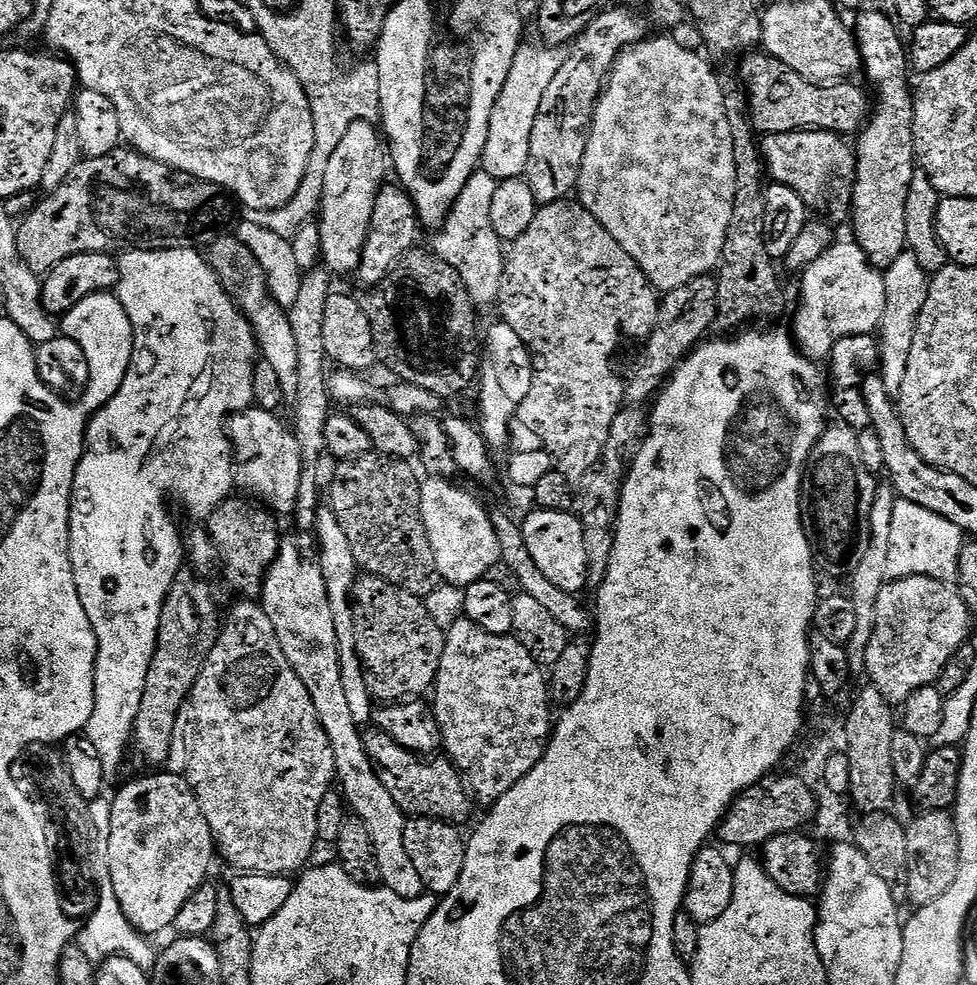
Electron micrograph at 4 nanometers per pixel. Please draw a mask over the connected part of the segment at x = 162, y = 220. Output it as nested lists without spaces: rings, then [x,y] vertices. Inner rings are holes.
[[[127,146],[116,148],[105,156],[81,161],[81,164],[73,166],[72,173],[50,196],[44,196],[37,207],[19,221],[16,237],[20,258],[28,263],[32,272],[47,274],[51,268],[58,266],[58,262],[74,258],[74,254],[116,254],[121,250],[174,250],[204,246],[227,229],[224,227],[228,224],[230,196],[214,182],[185,178],[170,166]]]

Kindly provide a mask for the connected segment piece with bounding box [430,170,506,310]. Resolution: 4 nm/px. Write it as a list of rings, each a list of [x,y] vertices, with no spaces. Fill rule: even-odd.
[[[477,170],[470,182],[466,182],[466,186],[459,189],[455,197],[456,205],[453,206],[444,229],[430,243],[431,251],[438,258],[442,258],[442,262],[450,262],[450,266],[454,266],[461,285],[467,288],[470,298],[480,310],[490,307],[491,304],[493,307],[499,301],[504,277],[506,244],[494,230],[494,222],[490,222],[490,206],[494,202],[497,183],[486,171]]]

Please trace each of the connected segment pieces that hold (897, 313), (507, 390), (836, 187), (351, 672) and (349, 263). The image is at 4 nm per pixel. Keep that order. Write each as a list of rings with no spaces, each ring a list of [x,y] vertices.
[[[906,250],[894,262],[889,264],[883,273],[886,288],[886,308],[878,329],[878,343],[880,355],[878,357],[878,374],[882,382],[886,382],[886,390],[893,398],[899,397],[902,390],[902,382],[906,382],[906,366],[910,366],[910,350],[914,347],[914,330],[918,326],[918,318],[922,314],[922,306],[926,306],[930,273],[919,265],[918,258],[911,250]]]
[[[497,322],[486,332],[486,347],[482,352],[482,375],[478,380],[480,388],[480,412],[484,415],[484,424],[480,429],[489,447],[504,445],[510,434],[510,424],[517,415],[518,406],[523,402],[528,392],[530,373],[534,368],[534,357],[528,347],[510,330],[510,326]]]
[[[823,130],[806,132],[787,132],[786,134],[767,134],[759,141],[760,154],[766,165],[766,172],[775,183],[790,186],[808,204],[809,209],[832,207],[840,212],[849,207],[852,198],[852,186],[856,178],[856,150],[847,144],[843,135]]]
[[[321,507],[320,513],[316,515],[314,535],[320,543],[318,563],[326,578],[326,590],[334,610],[334,626],[338,630],[342,686],[346,689],[346,699],[350,705],[350,714],[354,714],[354,722],[368,726],[374,720],[374,697],[368,683],[368,673],[364,671],[364,664],[356,649],[356,619],[352,613],[352,591],[358,579],[358,569],[354,550],[350,550],[350,538],[346,538],[346,530],[342,530],[342,526],[338,524],[338,518],[332,513],[331,507]]]
[[[359,120],[346,130],[346,138],[334,150],[330,170],[326,170],[326,190],[318,216],[321,230],[321,254],[328,271],[337,277],[359,273],[363,250],[368,241],[376,194],[385,183],[384,167],[390,164],[386,144],[375,123]]]

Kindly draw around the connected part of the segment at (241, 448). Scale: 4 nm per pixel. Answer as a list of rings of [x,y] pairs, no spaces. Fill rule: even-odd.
[[[253,406],[246,411],[237,412],[229,417],[228,433],[233,445],[234,467],[236,470],[235,485],[246,491],[247,495],[258,499],[273,513],[291,515],[297,504],[298,489],[301,485],[301,446],[296,438],[295,431],[279,419],[275,412]]]

